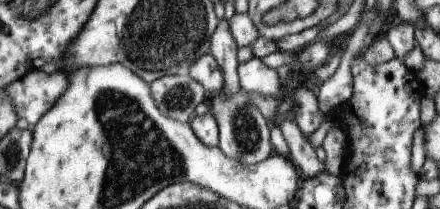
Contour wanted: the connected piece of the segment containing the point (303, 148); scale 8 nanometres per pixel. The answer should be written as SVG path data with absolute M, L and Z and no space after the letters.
M286 118L286 120L280 124L279 128L282 131L284 140L286 140L286 144L288 144L290 148L288 159L292 161L296 167L298 166L300 172L302 172L301 180L314 178L314 176L318 176L320 172L326 171L324 161L318 160L315 149L312 148L308 138L306 138L303 132L298 128L296 120Z

